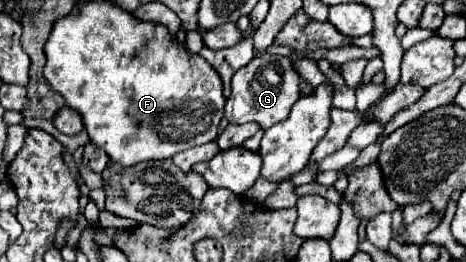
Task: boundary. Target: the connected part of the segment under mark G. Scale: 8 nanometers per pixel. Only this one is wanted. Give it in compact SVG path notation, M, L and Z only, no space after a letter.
M264 54L258 58L252 58L244 68L240 68L232 78L232 94L226 100L226 112L228 122L232 124L246 124L256 122L262 130L282 122L288 118L290 108L300 98L300 74L292 68L292 62L286 56L276 54Z

